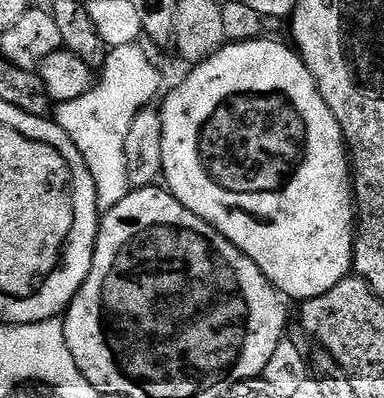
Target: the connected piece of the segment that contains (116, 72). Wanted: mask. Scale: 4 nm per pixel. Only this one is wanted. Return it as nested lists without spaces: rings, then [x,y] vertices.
[[[139,43],[110,48],[101,69],[103,76],[100,79],[98,76],[97,82],[73,104],[73,138],[93,177],[100,212],[113,209],[117,201],[125,201],[133,189],[129,185],[129,169],[125,169],[125,137],[133,126],[133,117],[137,117],[143,107],[152,106],[159,91],[159,71],[141,48]]]

